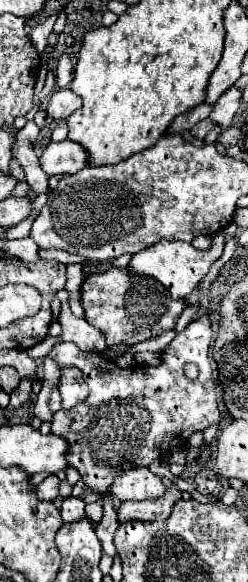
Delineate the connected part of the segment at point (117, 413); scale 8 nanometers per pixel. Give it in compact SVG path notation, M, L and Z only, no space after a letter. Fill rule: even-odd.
M200 315L162 351L158 365L120 369L108 355L82 351L76 343L56 343L52 347L48 357L60 367L78 367L90 389L86 403L70 411L60 409L52 419L52 433L70 443L68 465L78 469L90 489L104 493L122 471L136 465L150 465L154 459L166 457L168 451L184 445L194 431L202 431L220 421L210 341L210 317ZM186 363L200 367L198 379L190 381L184 377Z

